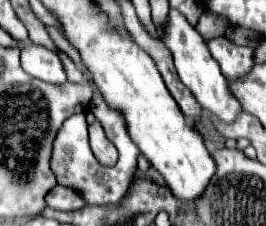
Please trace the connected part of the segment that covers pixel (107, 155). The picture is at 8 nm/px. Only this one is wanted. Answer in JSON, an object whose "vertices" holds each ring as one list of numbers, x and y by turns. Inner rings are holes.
{"vertices":[[95,120,91,126,89,126,89,140,91,140,91,150,95,154,95,158,101,162,101,164,115,164,117,162,117,150,115,146,107,140,105,132,103,132,103,126]]}

